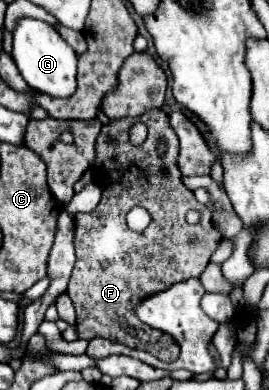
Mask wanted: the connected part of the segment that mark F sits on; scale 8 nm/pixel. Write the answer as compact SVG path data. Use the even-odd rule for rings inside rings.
M149 110L139 118L121 118L103 126L97 138L99 162L103 162L103 158L125 158L125 162L133 160L125 164L121 168L121 176L111 180L103 190L99 206L81 216L81 224L89 224L89 228L79 228L79 214L75 216L77 262L67 294L77 310L75 328L79 338L107 338L127 344L129 348L145 350L163 362L173 362L179 356L179 344L169 334L143 324L133 312L141 300L163 292L181 280L199 276L223 238L213 226L211 212L205 206L199 206L195 194L183 186L182 174L177 166L178 153L179 140L169 126L167 114L161 110ZM137 120L149 130L147 140L141 146L133 146L129 140L129 130ZM161 140L165 142L163 156L157 151ZM131 206L143 206L151 214L151 222L143 232L133 232L125 222ZM191 208L201 212L201 222L195 226L185 222L185 214ZM119 318L127 318L127 322L137 330L137 338L129 338L129 334L123 332Z

